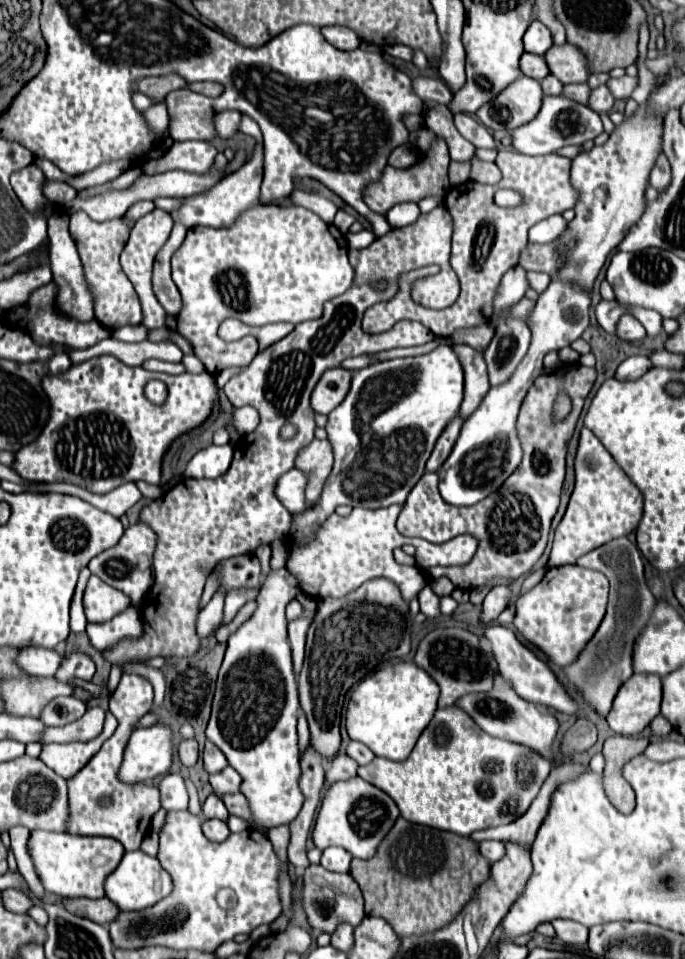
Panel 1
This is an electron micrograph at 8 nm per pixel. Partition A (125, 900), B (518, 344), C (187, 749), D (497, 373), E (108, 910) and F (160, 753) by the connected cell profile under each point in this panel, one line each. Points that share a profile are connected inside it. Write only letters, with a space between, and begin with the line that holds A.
A
B D
C
E
F

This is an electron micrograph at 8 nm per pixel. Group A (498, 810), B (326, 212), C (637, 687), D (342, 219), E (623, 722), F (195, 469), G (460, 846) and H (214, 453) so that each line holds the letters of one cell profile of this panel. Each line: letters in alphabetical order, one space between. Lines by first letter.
A
B
C E
D
F H
G

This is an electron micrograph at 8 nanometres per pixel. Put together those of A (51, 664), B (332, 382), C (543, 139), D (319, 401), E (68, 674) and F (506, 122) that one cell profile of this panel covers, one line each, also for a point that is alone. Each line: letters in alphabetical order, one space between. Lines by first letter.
A
B D
C
E
F

